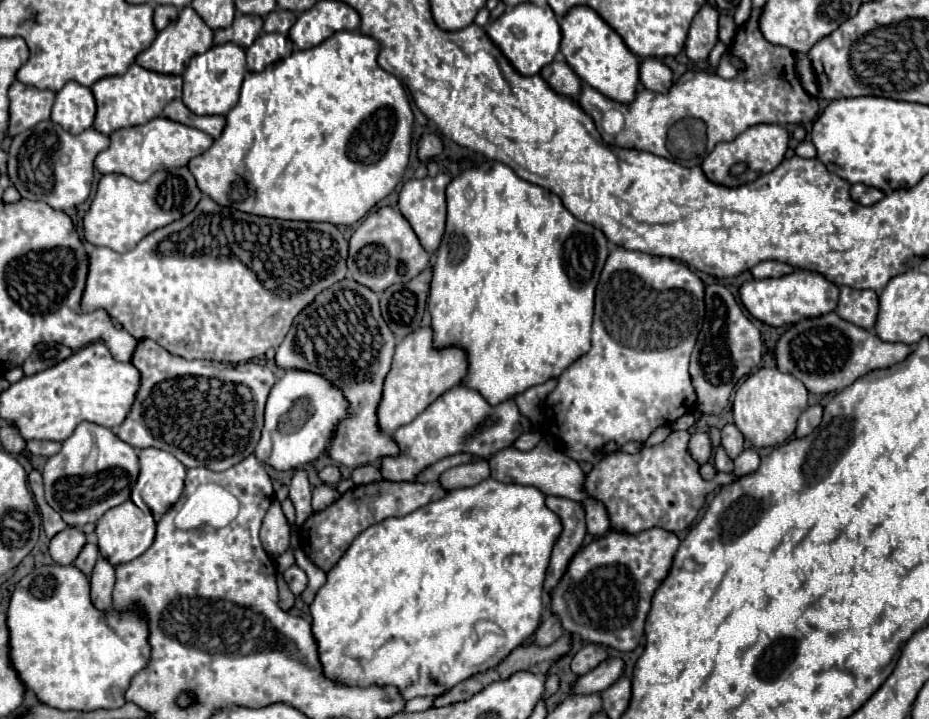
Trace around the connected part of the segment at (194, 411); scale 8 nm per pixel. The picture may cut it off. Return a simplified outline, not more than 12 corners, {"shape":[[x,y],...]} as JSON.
{"shape":[[151,339],[119,439],[225,471],[255,451],[271,369]]}

